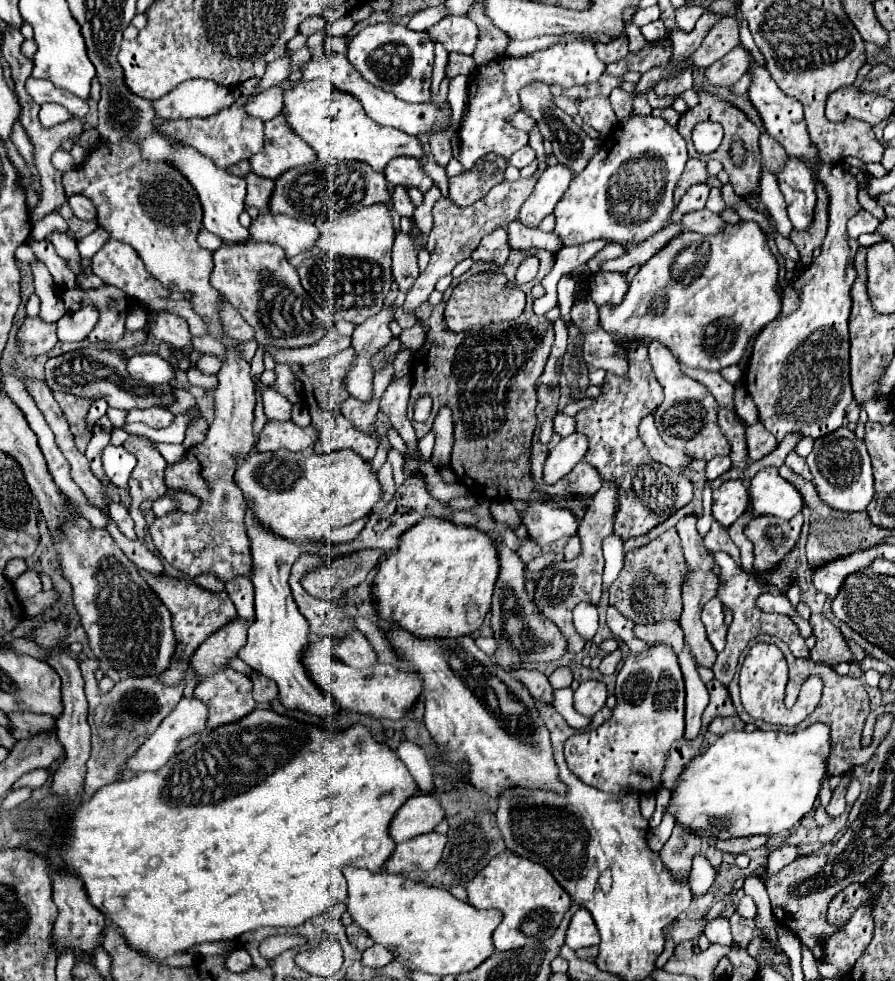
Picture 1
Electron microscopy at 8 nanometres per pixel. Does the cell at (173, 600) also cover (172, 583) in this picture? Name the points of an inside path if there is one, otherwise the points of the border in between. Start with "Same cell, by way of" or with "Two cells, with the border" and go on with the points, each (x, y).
Same cell, by way of (169, 591)

